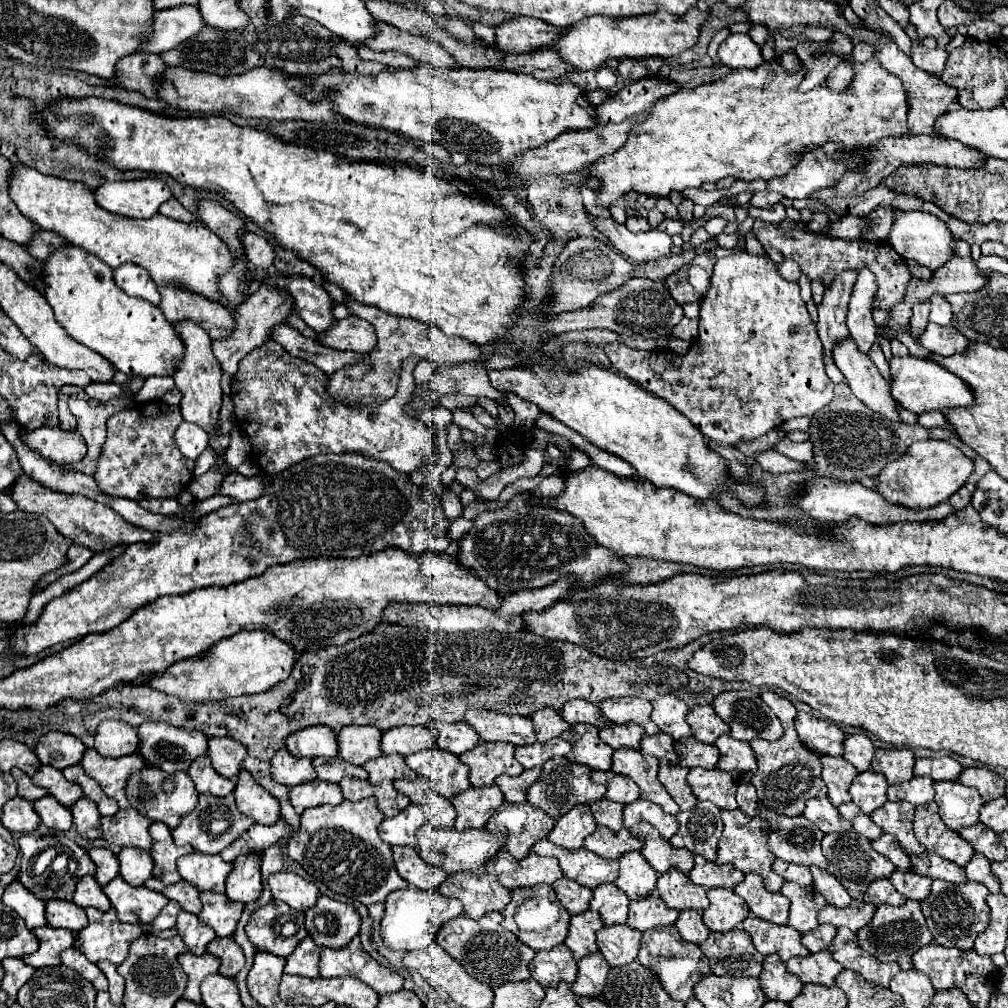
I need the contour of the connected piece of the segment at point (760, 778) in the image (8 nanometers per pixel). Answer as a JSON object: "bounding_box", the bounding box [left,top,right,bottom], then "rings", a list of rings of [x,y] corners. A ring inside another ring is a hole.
{"bounding_box":[750,691,828,817],"rings":[[[764,691],[760,697],[768,707],[772,707],[774,715],[780,719],[780,723],[784,727],[784,735],[782,735],[780,741],[774,741],[774,743],[762,741],[762,739],[750,741],[750,747],[754,749],[756,759],[758,759],[758,769],[752,775],[752,785],[758,791],[758,799],[768,809],[772,809],[780,815],[796,817],[796,815],[802,815],[808,799],[828,795],[828,789],[826,789],[826,785],[820,777],[820,769],[822,769],[820,767],[820,755],[806,749],[806,745],[798,739],[798,733],[794,729],[796,707],[788,699],[776,695],[772,691]]]}

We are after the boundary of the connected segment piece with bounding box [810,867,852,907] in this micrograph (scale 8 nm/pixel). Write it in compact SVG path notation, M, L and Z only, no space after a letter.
M810 867L810 871L814 875L814 887L830 905L834 907L850 905L852 897L848 895L848 891L842 887L842 883L834 875L830 875L826 869L820 869L820 867Z

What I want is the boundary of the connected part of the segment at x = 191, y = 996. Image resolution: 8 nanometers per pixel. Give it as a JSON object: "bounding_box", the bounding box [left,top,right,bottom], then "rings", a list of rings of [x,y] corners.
{"bounding_box":[180,953,220,1003],"rings":[[[182,953],[180,955],[180,965],[184,973],[188,975],[188,987],[184,991],[184,999],[200,1003],[200,983],[208,977],[218,973],[220,959],[204,953],[204,955],[194,955],[194,953]]]}

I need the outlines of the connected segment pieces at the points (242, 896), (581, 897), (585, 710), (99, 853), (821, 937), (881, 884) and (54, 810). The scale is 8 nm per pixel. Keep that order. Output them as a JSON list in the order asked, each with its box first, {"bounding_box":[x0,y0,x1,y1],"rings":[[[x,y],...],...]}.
[{"bounding_box":[226,855,262,903],"rings":[[[240,855],[232,863],[232,871],[226,877],[226,895],[230,901],[252,903],[262,893],[262,879],[260,879],[260,855]]]},{"bounding_box":[552,879,592,915],"rings":[[[558,879],[552,889],[556,891],[556,897],[558,901],[568,909],[570,915],[578,915],[578,913],[584,913],[588,909],[588,903],[592,899],[592,889],[588,887],[582,887],[578,885],[576,881],[572,879]]]},{"bounding_box":[562,699,610,729],"rings":[[[582,699],[578,701],[568,701],[566,707],[562,709],[562,717],[570,723],[570,725],[576,725],[576,723],[590,723],[598,729],[602,727],[608,727],[610,721],[602,715],[600,707],[592,705],[592,703],[586,703]]]},{"bounding_box":[88,847,120,885],"rings":[[[92,847],[92,849],[88,849],[88,855],[90,855],[90,859],[96,863],[96,867],[98,867],[98,871],[96,871],[96,881],[98,881],[100,885],[106,885],[106,883],[112,881],[114,877],[118,877],[120,867],[118,867],[118,859],[116,859],[116,855],[114,855],[112,851]]]},{"bounding_box":[802,925,836,953],"rings":[[[818,925],[814,931],[802,935],[802,945],[810,953],[816,953],[816,951],[828,949],[828,945],[834,939],[834,935],[836,935],[836,927],[834,925]]]},{"bounding_box":[862,879,906,905],"rings":[[[888,879],[872,881],[866,889],[866,893],[862,895],[862,899],[864,899],[864,903],[872,903],[872,905],[882,905],[882,903],[902,905],[902,903],[906,903],[906,897],[898,895],[898,891],[894,891],[894,887]]]},{"bounding_box":[34,795,72,831],"rings":[[[46,795],[38,801],[34,801],[34,809],[46,827],[52,827],[56,831],[68,831],[72,827],[70,809],[60,805],[52,795]]]}]

